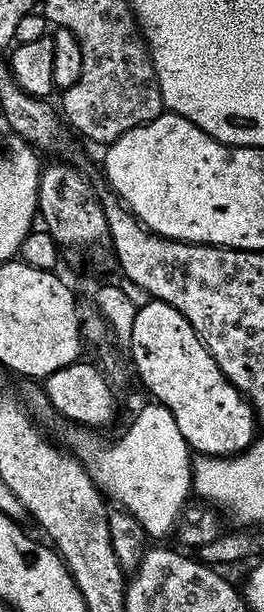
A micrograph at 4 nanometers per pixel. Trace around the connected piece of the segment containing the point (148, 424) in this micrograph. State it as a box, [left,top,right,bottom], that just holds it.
[72,405,193,540]

